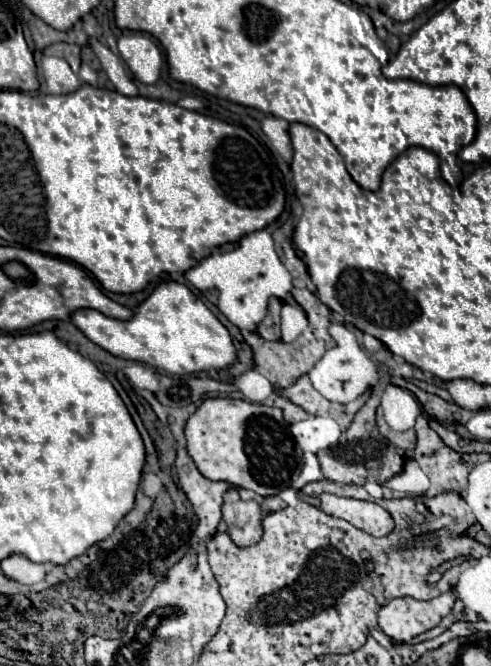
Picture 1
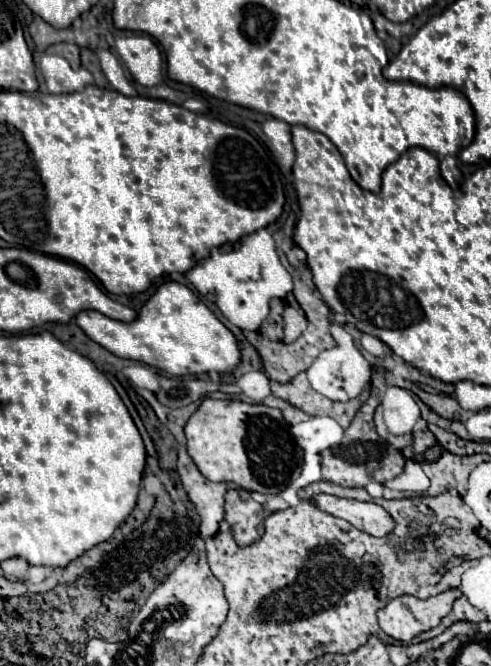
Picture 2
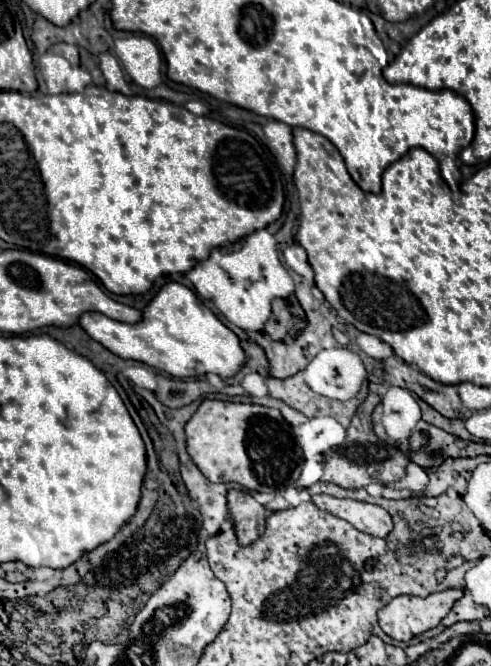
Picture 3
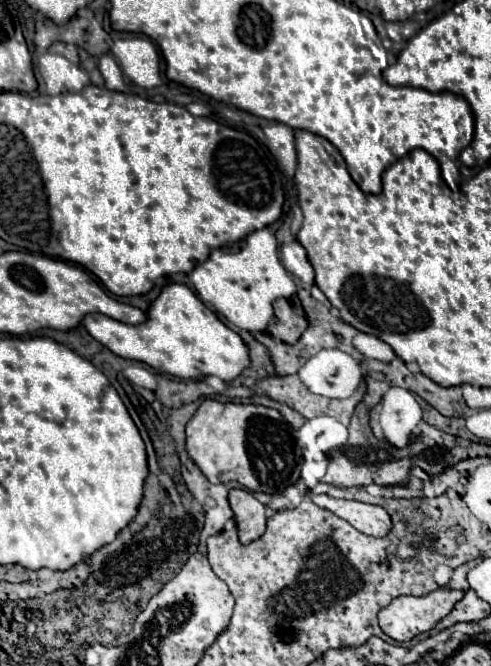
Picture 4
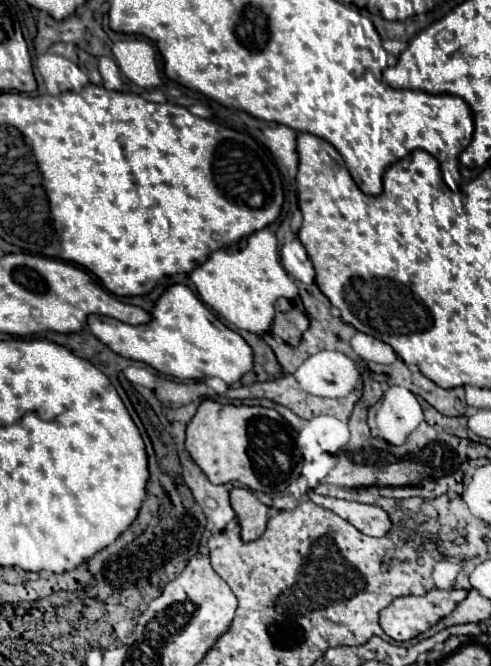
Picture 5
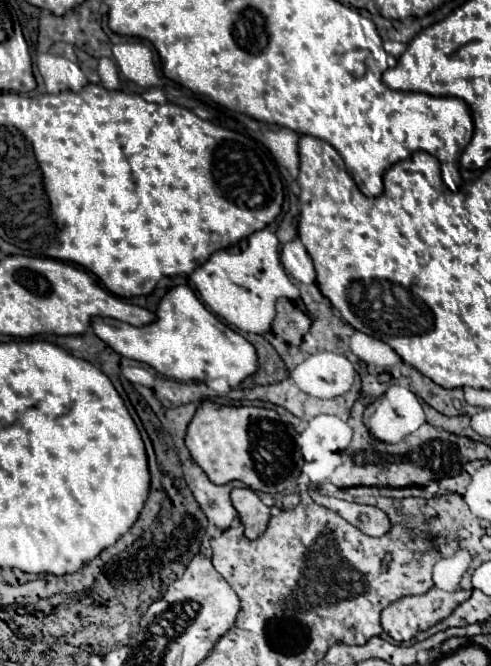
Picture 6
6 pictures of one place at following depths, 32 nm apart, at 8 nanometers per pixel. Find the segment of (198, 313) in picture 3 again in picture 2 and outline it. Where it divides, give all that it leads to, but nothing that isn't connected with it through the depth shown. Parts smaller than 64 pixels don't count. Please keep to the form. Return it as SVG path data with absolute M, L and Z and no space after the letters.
M166 282L142 306L134 322L120 322L94 310L76 316L76 324L100 346L128 360L138 360L172 376L188 374L232 374L240 362L236 336L214 316L214 312L184 284Z

